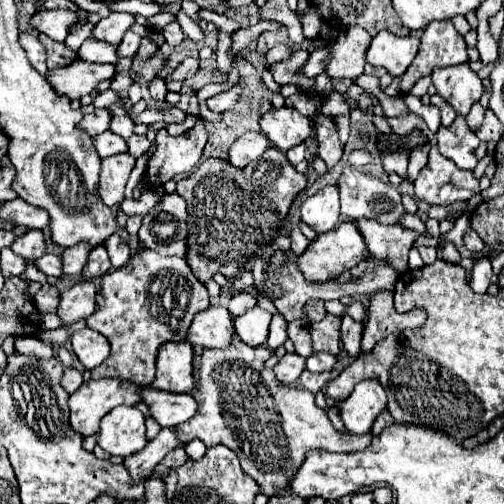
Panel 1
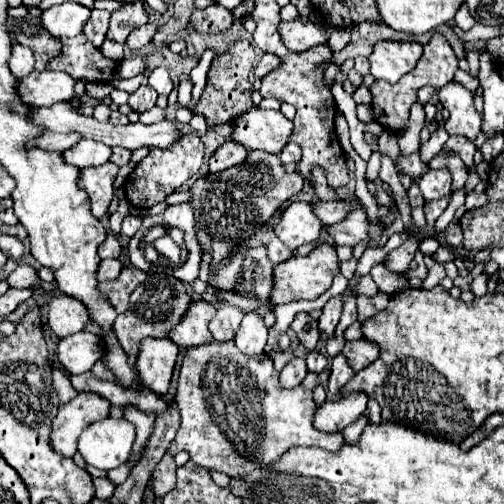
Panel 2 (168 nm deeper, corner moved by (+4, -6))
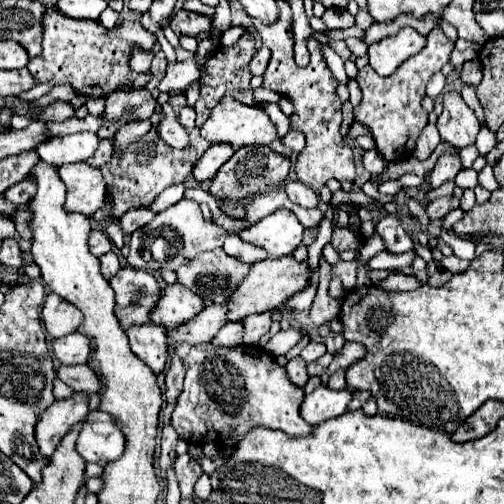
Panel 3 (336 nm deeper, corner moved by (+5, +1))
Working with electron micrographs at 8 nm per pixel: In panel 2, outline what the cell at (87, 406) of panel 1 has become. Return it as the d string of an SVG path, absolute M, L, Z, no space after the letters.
M81 392L71 402L63 404L53 418L53 432L49 436L51 448L61 456L71 458L77 450L79 434L93 422L109 416L109 402L97 394Z

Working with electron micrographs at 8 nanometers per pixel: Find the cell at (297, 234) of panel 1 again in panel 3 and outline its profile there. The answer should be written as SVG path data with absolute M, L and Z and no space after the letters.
M228 235L222 249L224 249L226 253L238 257L238 259L244 261L244 263L256 263L256 261L260 261L260 259L268 259L268 257L270 257L264 247L254 245L254 243L250 243L250 241L244 241L244 239L240 239L238 235Z

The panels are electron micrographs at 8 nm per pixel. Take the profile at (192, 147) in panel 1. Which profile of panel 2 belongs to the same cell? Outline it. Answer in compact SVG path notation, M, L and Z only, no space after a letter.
M195 132L183 136L181 142L173 144L169 150L149 148L147 156L135 166L135 170L127 176L127 180L123 184L125 198L135 208L143 208L143 210L151 208L151 206L163 202L177 188L181 188L189 178L193 178L197 174L201 162L203 162L203 142Z

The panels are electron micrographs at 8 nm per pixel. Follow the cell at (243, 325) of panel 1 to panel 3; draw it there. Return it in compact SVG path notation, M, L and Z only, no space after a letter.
M260 313L260 315L250 315L242 319L244 325L244 345L258 345L260 337L268 333L270 329L270 313Z

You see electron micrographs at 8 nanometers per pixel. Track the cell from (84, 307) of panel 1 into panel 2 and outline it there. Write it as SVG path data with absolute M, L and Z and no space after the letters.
M57 294L51 298L47 306L47 326L57 338L81 332L87 322L87 308L79 300L65 294Z

